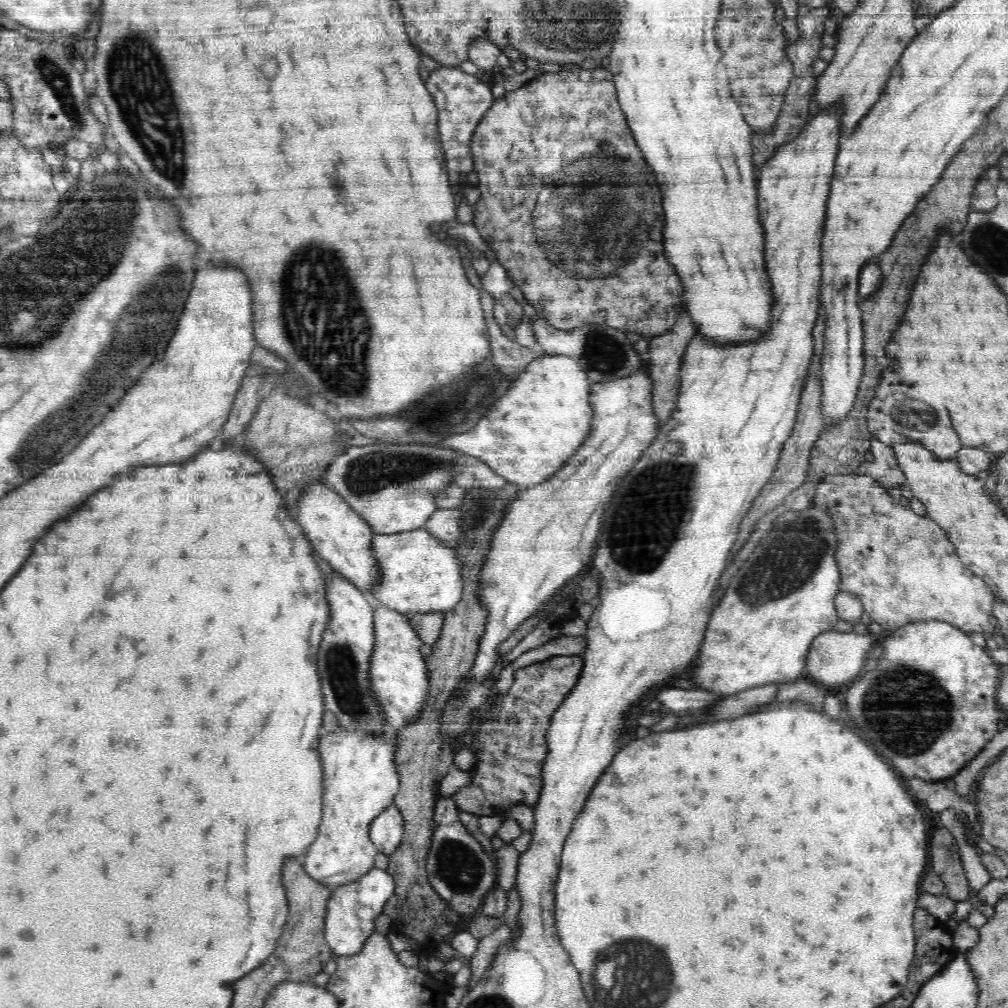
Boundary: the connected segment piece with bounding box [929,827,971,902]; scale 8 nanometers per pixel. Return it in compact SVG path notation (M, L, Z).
M947 828L934 831L929 841L930 858L932 858L933 872L945 884L945 894L954 902L968 900L970 892L964 867L959 855L959 846Z

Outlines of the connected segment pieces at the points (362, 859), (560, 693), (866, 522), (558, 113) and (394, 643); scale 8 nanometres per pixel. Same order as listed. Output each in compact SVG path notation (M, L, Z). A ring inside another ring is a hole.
M338 730L335 733L320 732L321 740L318 751L321 756L323 770L323 810L318 826L318 836L314 844L308 847L303 857L306 874L322 886L332 888L350 884L362 878L370 868L374 868L374 858L378 851L369 837L370 826L395 799L399 787L399 774L395 765L397 743L394 737L370 736L362 731L348 732Z
M553 656L516 670L508 694L495 696L491 709L485 715L486 721L481 724L470 745L477 750L477 761L470 769L472 780L453 793L452 798L459 810L477 817L502 818L516 803L524 803L534 808L542 790L542 766L547 754L546 735L553 714L578 682L582 667L583 659L580 656Z
M858 474L837 475L826 476L823 482L818 484L811 505L825 510L826 513L830 513L830 519L834 521L834 534L837 536L838 541L835 560L837 561L837 567L841 576L839 586L840 592L848 592L856 595L861 600L863 608L867 610L868 616L871 617L871 622L880 624L883 629L893 631L905 624L918 621L939 620L954 625L969 635L973 632L978 632L978 634L990 632L994 638L1000 639L997 627L990 623L990 616L993 614L993 602L995 601L991 589L979 576L976 576L970 569L966 568L965 564L962 564L962 561L956 554L954 545L950 542L950 539L947 537L944 530L942 530L942 527L927 516L920 517L918 514L914 514L913 510L910 508L910 500L906 499L906 497L892 497L885 487L882 487L878 481L872 479L870 476Z
M588 64L577 72L561 70L559 73L544 73L518 90L504 93L496 100L473 132L470 150L473 171L478 175L479 183L476 184L476 187L480 191L478 200L472 206L474 212L471 224L476 227L478 234L486 242L490 251L495 254L495 260L506 269L508 278L514 281L516 288L520 288L523 298L532 308L537 310L540 317L560 330L572 331L582 324L605 324L621 330L624 334L634 332L645 339L660 336L660 334L668 332L671 326L674 326L674 322L683 308L682 296L684 296L684 292L682 292L682 284L680 284L678 276L674 274L674 268L664 258L664 248L662 248L664 212L662 212L660 188L658 188L654 171L645 161L630 127L626 123L626 116L620 109L613 75L610 71L597 64ZM598 150L606 150L606 152L604 154L600 152L600 158L598 156L596 158L590 158L590 156L582 158L590 152L598 152ZM547 176L550 176L548 184L545 183Z
M375 605L374 609L374 654L370 656L370 686L386 715L386 724L395 732L412 724L430 690L426 661L420 652L422 639L410 626L408 616L388 607Z

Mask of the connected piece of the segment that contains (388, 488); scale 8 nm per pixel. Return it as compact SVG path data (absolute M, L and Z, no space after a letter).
M381 443L347 447L327 469L328 485L336 491L370 527L374 534L396 534L423 527L438 510L434 498L455 482L455 463L461 453L448 447L420 443Z

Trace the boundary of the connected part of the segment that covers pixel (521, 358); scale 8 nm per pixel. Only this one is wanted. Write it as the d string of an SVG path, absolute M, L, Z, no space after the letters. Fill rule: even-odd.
M481 292L480 302L489 332L490 357L494 361L496 371L500 371L504 377L514 380L519 374L524 373L530 362L540 358L541 352L538 349L521 346L516 341L509 340L502 333L493 317L495 300L495 297Z

